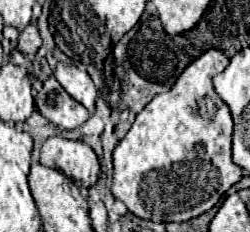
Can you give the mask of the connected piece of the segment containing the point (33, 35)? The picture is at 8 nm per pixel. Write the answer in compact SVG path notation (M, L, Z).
M31 23L31 25L27 25L27 29L23 29L23 31L19 33L17 49L19 49L21 53L27 53L27 55L35 55L35 53L39 51L41 43L43 43L43 41L41 41L39 29L37 29L37 25L35 25L35 23Z

